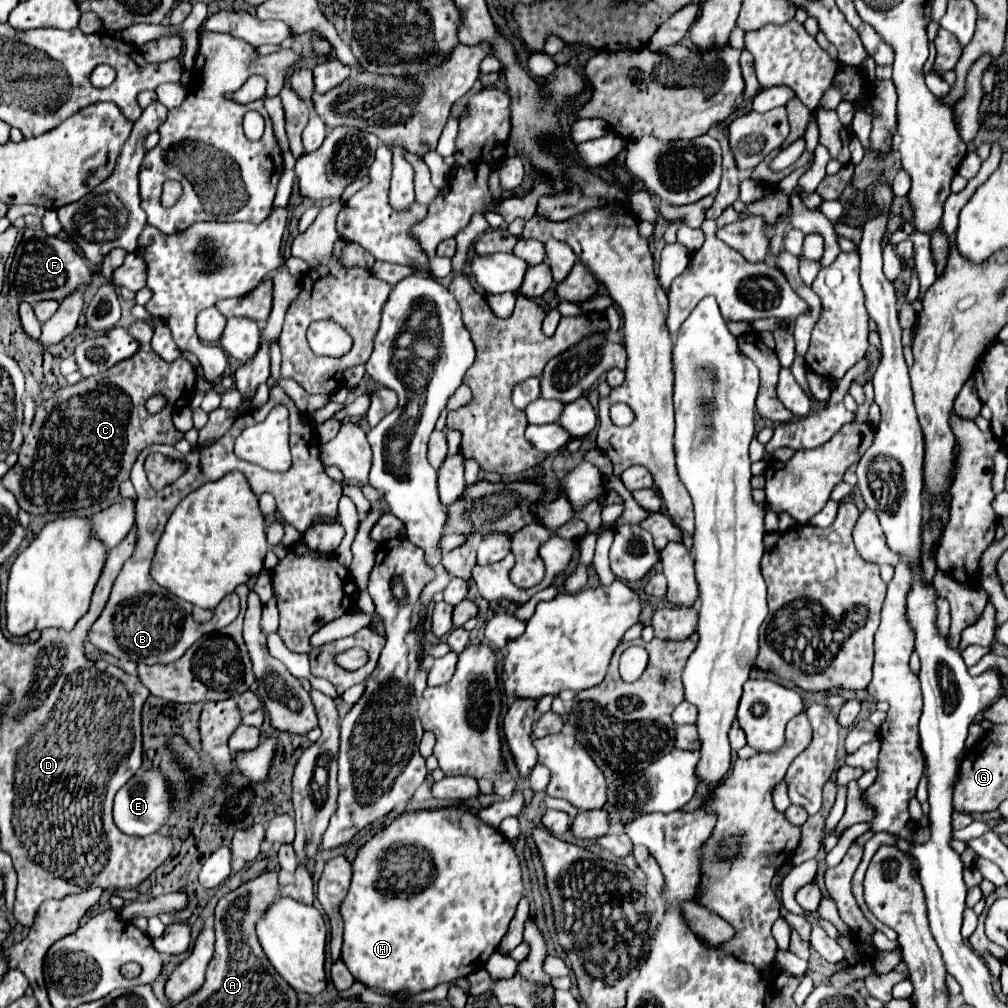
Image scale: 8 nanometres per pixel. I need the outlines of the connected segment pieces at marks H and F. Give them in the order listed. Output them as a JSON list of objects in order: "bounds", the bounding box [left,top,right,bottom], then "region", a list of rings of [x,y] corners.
[{"bounds":[341,808,523,994],"region":[[[441,808],[441,810],[421,810],[421,812],[401,814],[393,824],[389,824],[383,832],[375,834],[357,852],[357,858],[353,862],[351,888],[341,904],[341,914],[343,914],[343,922],[345,922],[341,958],[343,958],[345,966],[349,968],[349,972],[357,980],[367,984],[371,990],[379,990],[379,992],[387,992],[387,994],[395,994],[395,992],[403,992],[403,990],[407,990],[409,994],[419,994],[423,990],[431,990],[441,982],[453,982],[457,978],[469,976],[471,972],[475,972],[479,968],[481,958],[483,958],[483,966],[485,966],[485,960],[499,948],[499,942],[509,928],[509,922],[515,914],[515,908],[517,908],[517,902],[521,896],[523,896],[523,884],[521,884],[519,858],[517,858],[513,846],[509,844],[509,840],[497,828],[485,824],[483,820],[479,820],[477,816],[473,816],[461,808]]]},{"bounds":[9,214,91,302],"region":[[[27,214],[25,216],[25,232],[23,238],[15,250],[15,258],[9,270],[9,296],[17,298],[19,302],[41,302],[41,300],[63,300],[67,294],[71,294],[79,286],[87,286],[91,282],[91,270],[87,268],[87,262],[83,256],[77,254],[71,242],[65,242],[57,236],[49,236],[43,230],[41,218]]]}]

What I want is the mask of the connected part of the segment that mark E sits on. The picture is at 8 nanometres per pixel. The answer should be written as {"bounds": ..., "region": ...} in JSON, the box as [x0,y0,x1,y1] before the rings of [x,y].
{"bounds":[115,770,169,836],"region":[[[139,770],[115,796],[115,824],[129,836],[147,836],[159,830],[169,812],[169,790],[161,774]]]}

